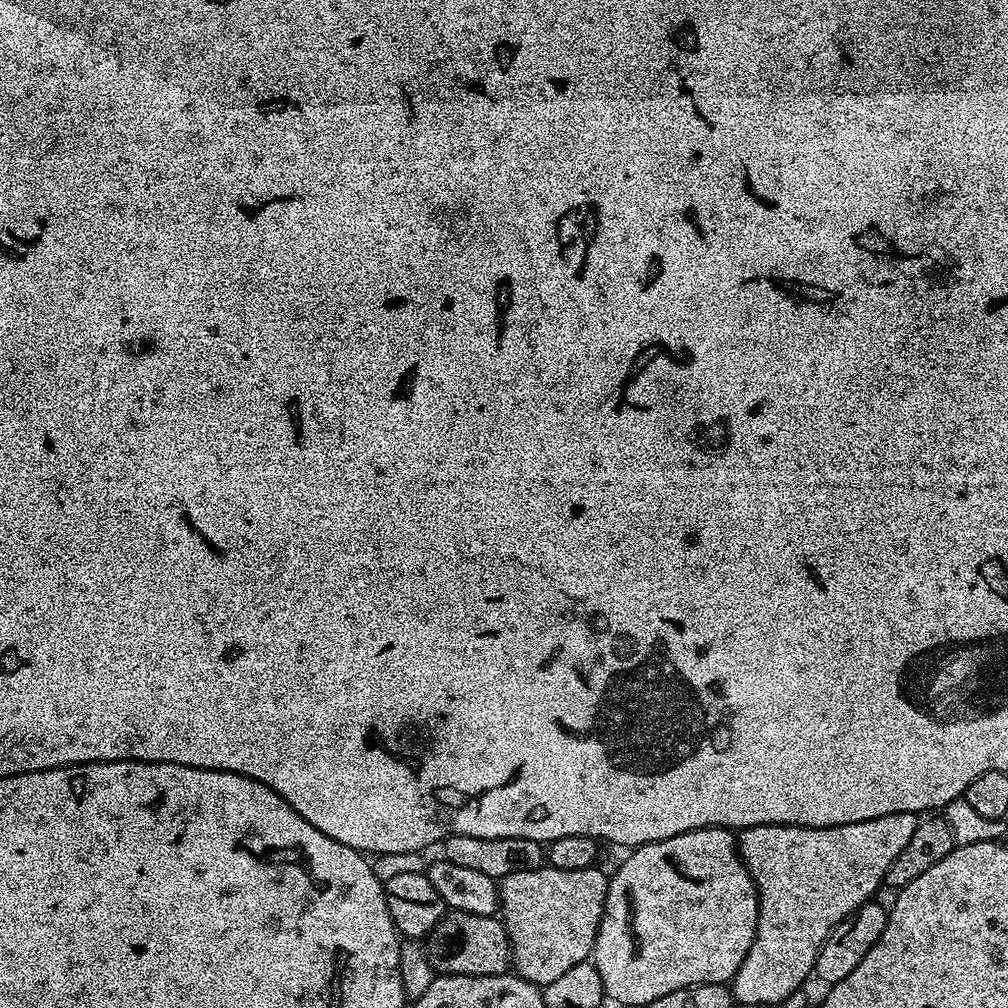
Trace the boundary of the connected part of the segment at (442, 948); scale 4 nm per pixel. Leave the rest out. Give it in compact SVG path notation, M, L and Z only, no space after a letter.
M449 911L436 925L434 939L434 967L445 976L503 976L512 963L504 921L496 916Z

